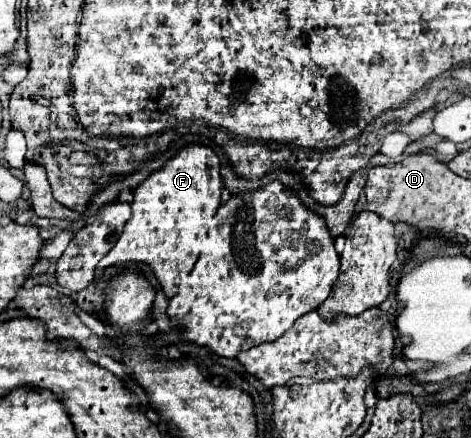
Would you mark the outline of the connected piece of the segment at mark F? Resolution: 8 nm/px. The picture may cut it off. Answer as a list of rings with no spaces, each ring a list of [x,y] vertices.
[[[189,143],[179,149],[161,169],[153,171],[143,183],[139,183],[133,193],[131,219],[125,223],[115,247],[99,261],[95,279],[109,265],[141,261],[153,269],[165,295],[173,297],[207,245],[213,215],[221,203],[223,179],[219,171],[219,157],[209,145]]]

